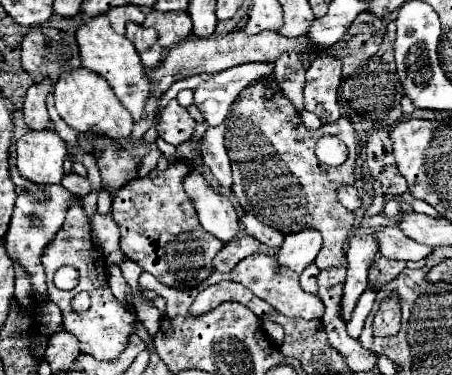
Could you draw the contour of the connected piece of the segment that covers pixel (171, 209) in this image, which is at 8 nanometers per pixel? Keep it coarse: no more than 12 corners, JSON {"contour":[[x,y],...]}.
{"contour":[[186,164],[134,178],[112,218],[122,252],[190,290],[224,246],[184,194]]}

